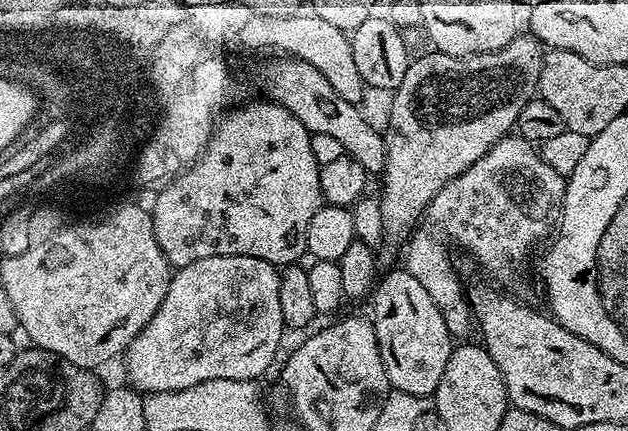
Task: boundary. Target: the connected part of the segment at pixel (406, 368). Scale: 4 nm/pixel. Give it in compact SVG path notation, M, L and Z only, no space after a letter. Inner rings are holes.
M404 268L393 270L385 279L376 283L371 294L373 314L371 321L375 328L375 336L379 340L379 352L383 356L383 368L387 372L390 387L399 392L417 395L434 395L439 380L443 380L443 368L447 368L447 360L455 349L454 335L450 334L439 308L435 308L435 300L427 296L427 288L415 280Z

